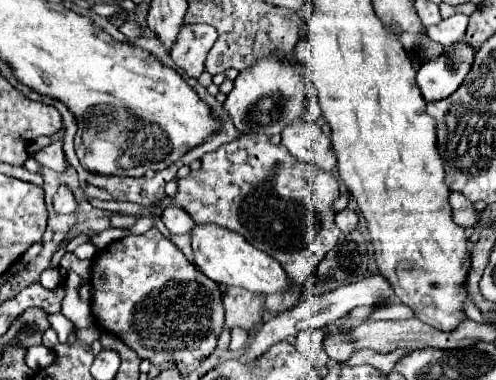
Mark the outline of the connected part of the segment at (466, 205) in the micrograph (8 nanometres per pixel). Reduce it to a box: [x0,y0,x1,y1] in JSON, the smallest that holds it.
[450,192,480,228]

